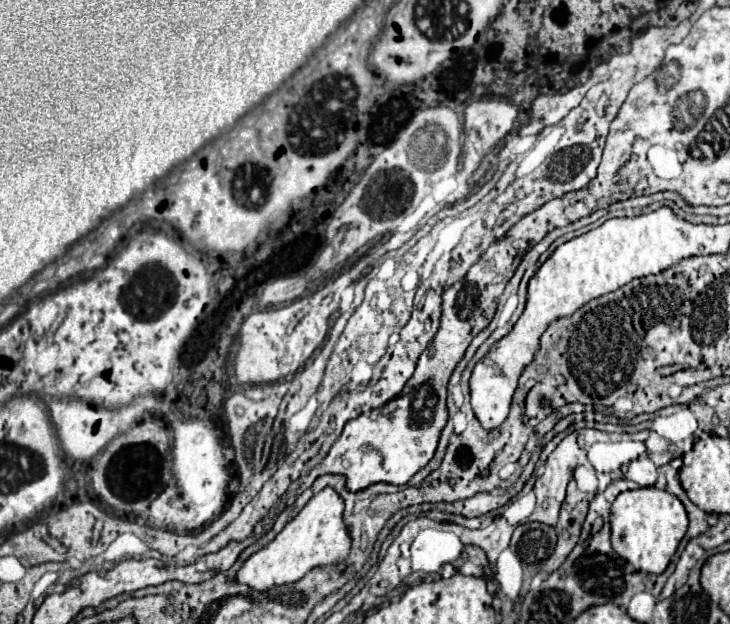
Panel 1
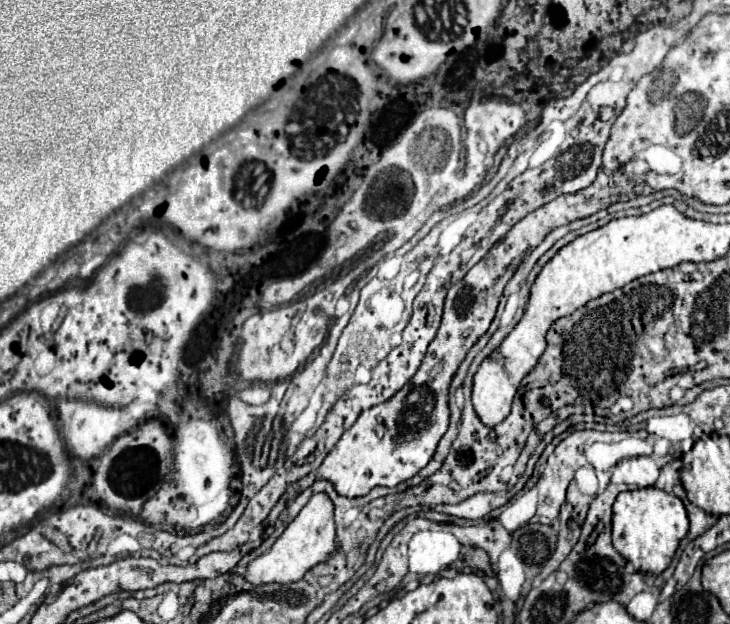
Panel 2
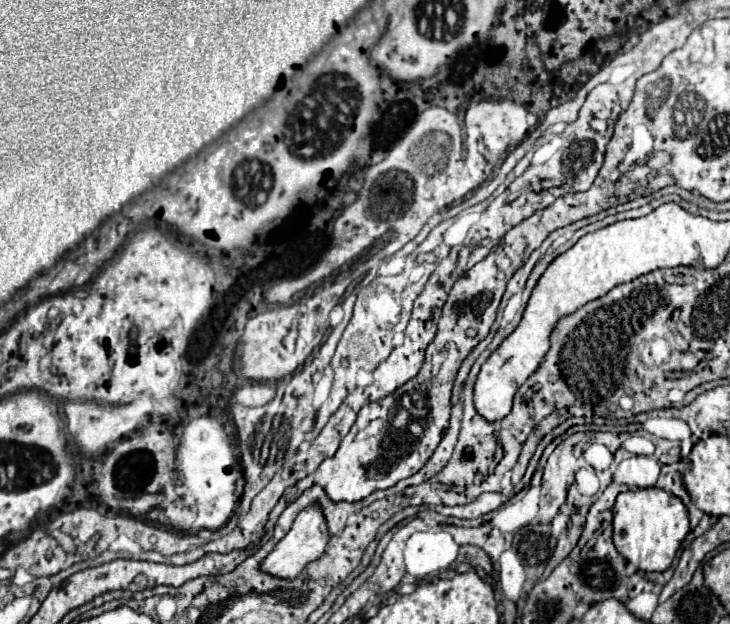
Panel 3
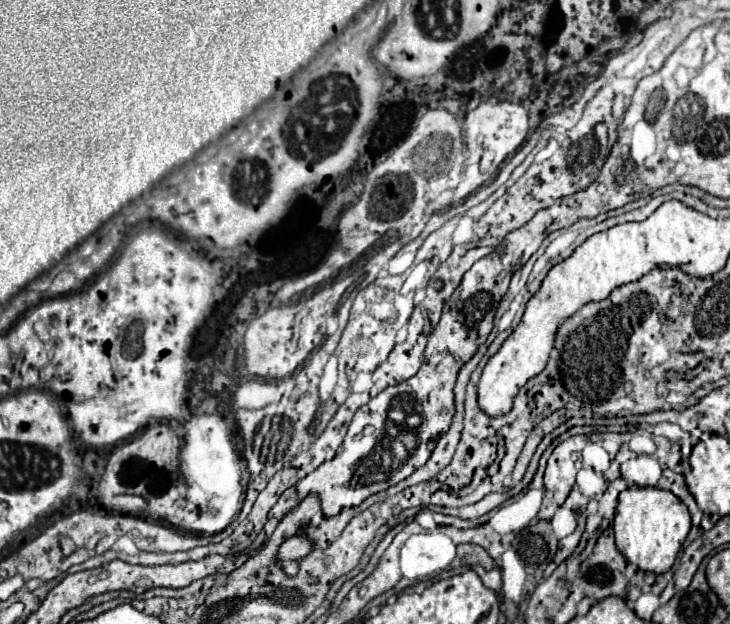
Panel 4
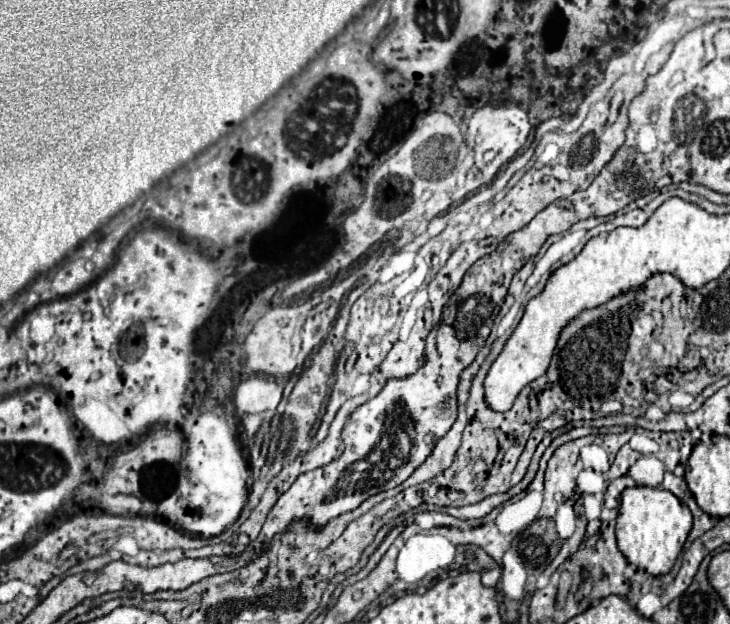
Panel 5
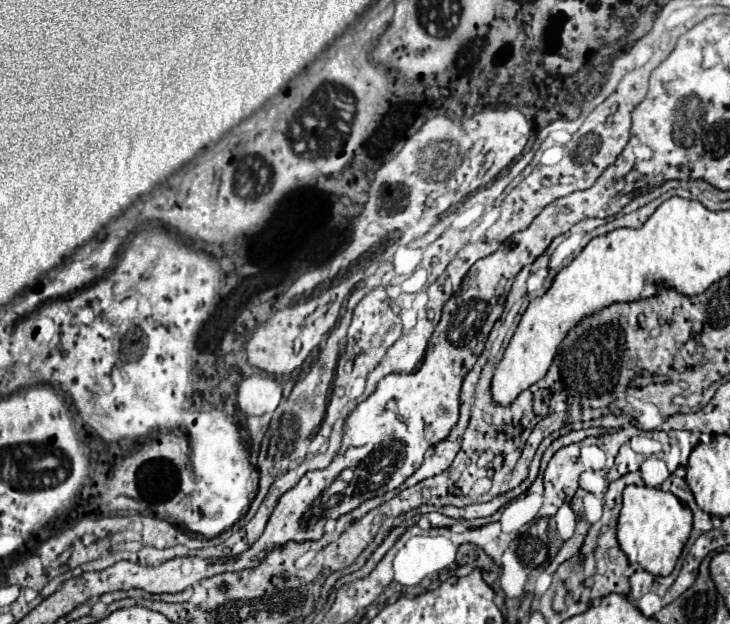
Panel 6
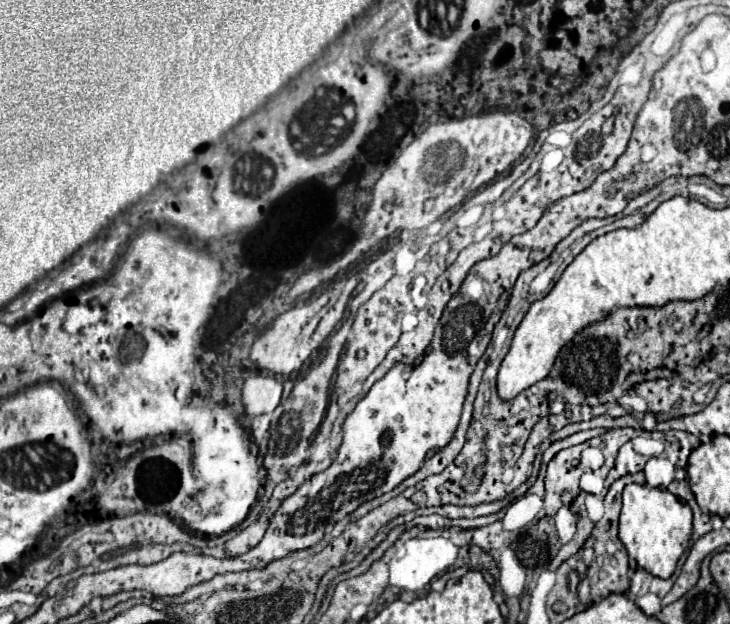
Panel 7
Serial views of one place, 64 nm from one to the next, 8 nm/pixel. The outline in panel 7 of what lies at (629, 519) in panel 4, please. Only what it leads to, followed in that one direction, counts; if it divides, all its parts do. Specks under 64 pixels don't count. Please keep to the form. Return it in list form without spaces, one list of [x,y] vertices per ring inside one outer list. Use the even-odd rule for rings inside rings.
[[[628,484],[624,488],[624,506],[620,512],[620,532],[628,556],[652,576],[670,578],[676,570],[678,558],[684,554],[690,534],[692,534],[692,510],[684,500],[676,498],[670,492],[662,492],[660,488]]]

